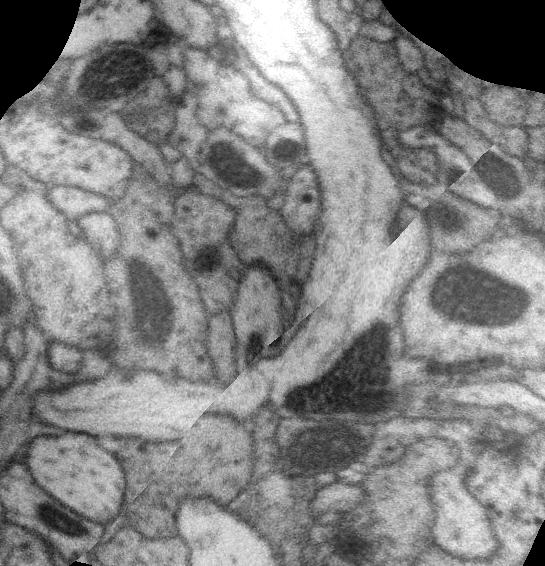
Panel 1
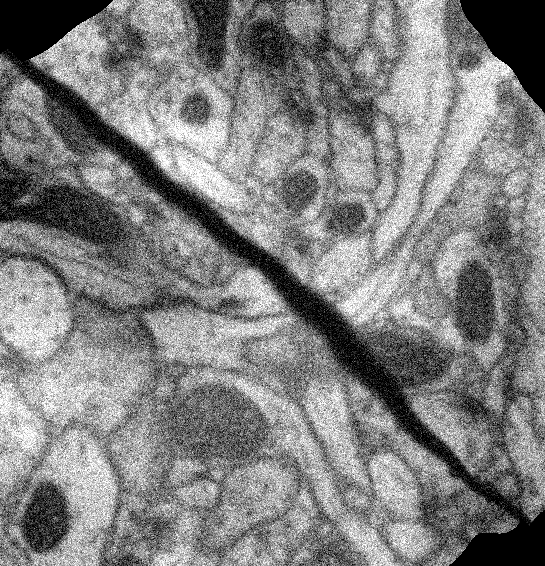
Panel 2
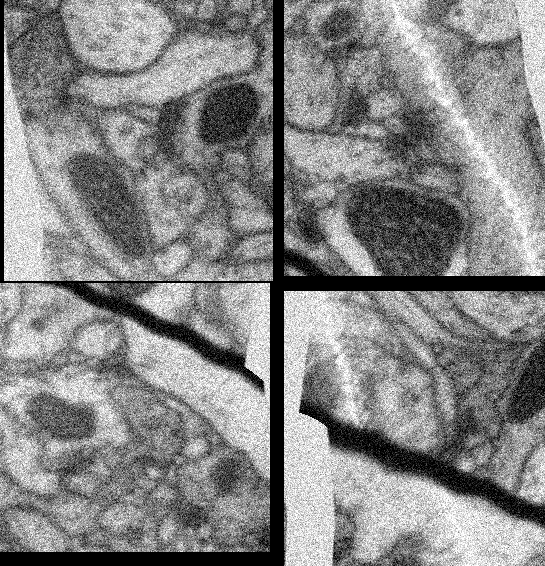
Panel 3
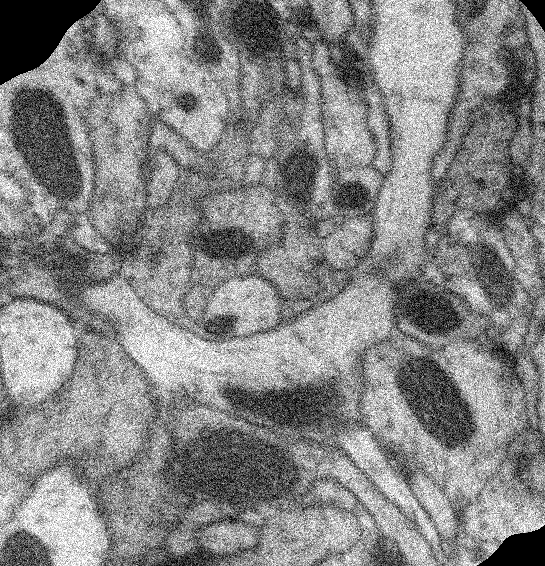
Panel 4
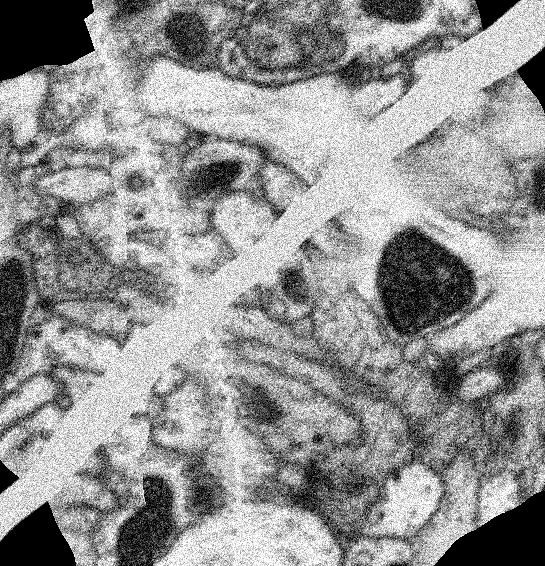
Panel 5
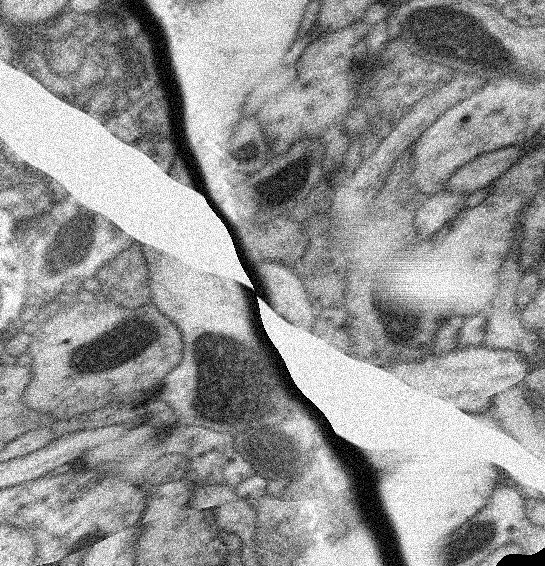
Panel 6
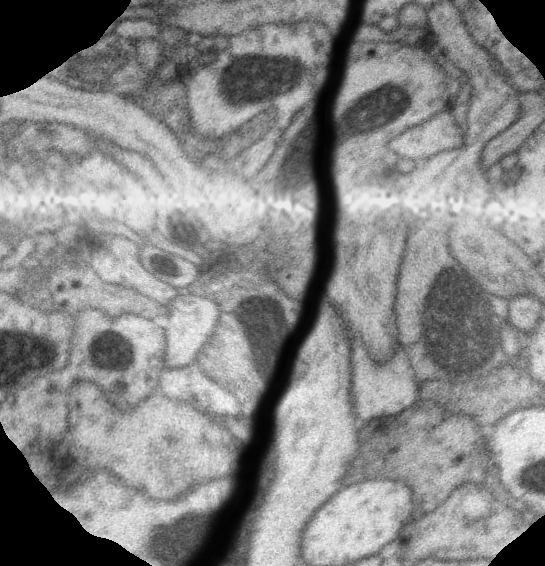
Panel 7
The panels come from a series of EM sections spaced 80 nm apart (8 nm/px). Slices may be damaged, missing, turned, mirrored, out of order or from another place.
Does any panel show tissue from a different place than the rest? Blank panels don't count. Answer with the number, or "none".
none

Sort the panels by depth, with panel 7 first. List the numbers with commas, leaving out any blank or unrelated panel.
7, 2, 4, 1, 6, 3, 5

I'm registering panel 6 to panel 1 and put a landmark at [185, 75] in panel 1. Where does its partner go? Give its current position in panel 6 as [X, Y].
[361, 43]

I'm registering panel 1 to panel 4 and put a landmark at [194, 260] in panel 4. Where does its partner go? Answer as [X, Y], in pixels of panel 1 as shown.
[194, 291]

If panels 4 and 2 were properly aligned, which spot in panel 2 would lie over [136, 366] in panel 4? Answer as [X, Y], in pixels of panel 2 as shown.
[144, 327]

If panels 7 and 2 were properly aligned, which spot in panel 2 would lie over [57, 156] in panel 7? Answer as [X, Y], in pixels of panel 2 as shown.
[403, 120]

